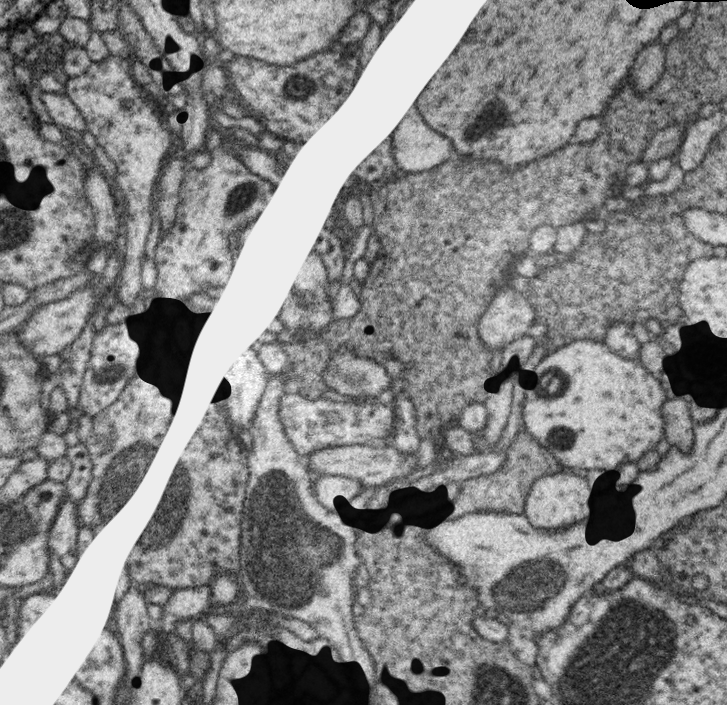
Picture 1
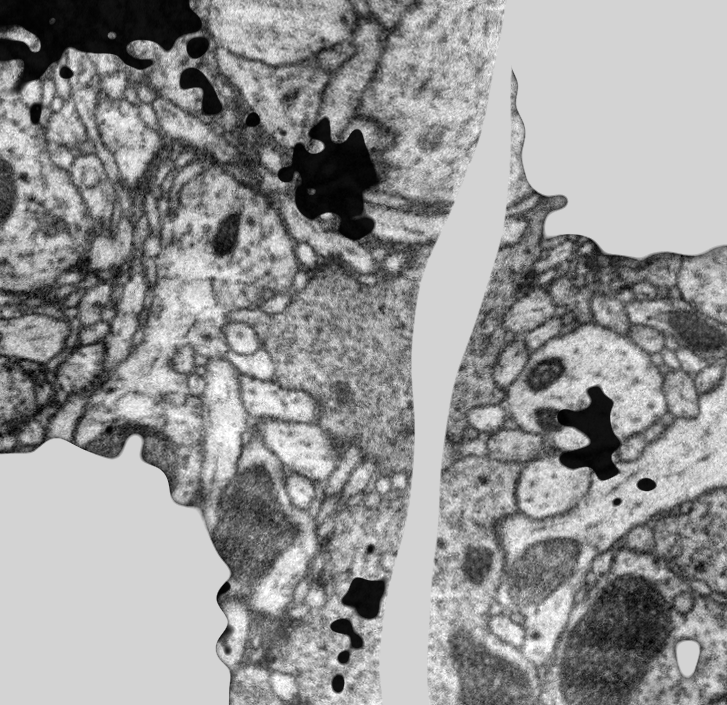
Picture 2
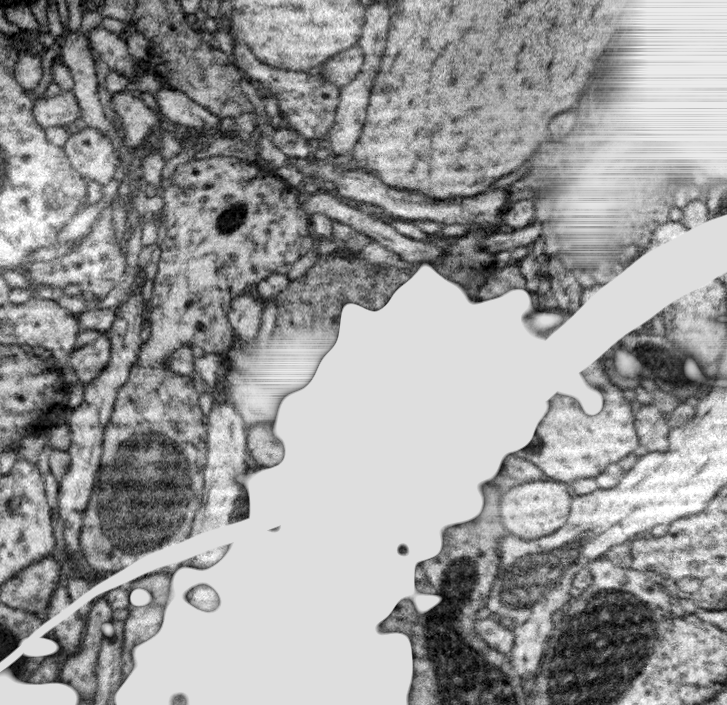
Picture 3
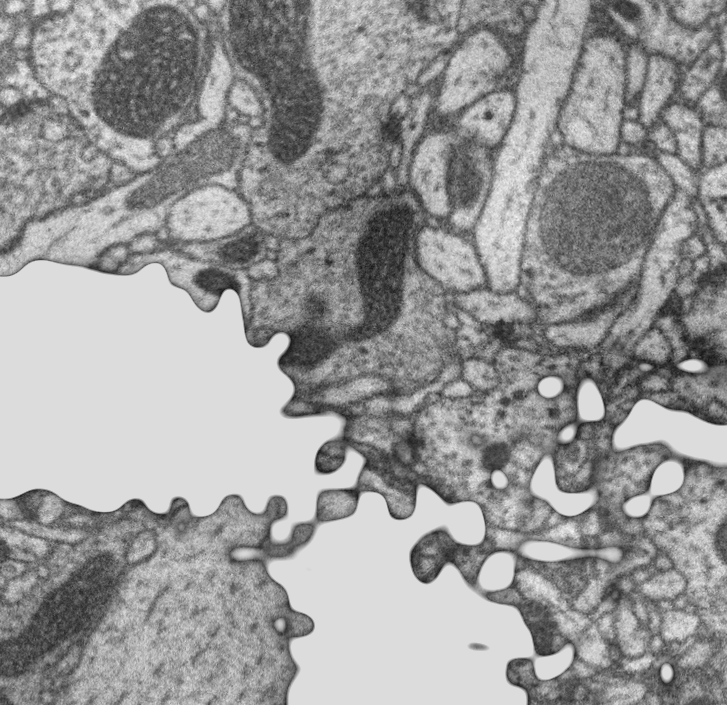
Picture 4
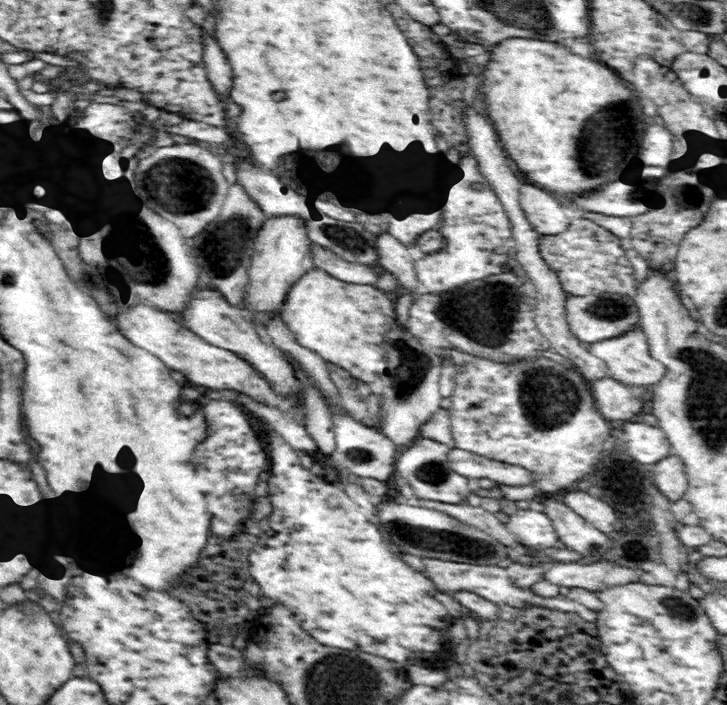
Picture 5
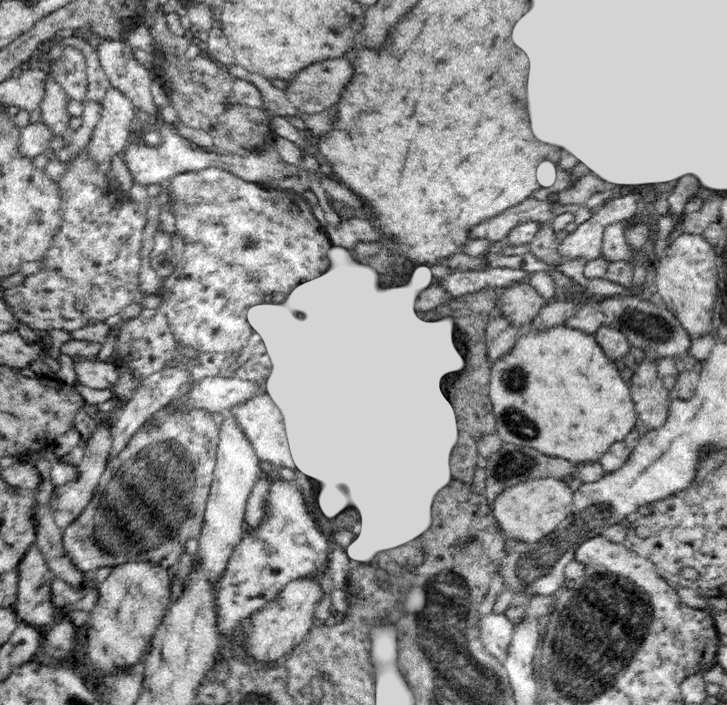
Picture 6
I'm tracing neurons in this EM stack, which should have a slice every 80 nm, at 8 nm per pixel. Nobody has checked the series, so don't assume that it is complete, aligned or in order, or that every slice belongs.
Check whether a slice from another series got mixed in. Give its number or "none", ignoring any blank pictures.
5

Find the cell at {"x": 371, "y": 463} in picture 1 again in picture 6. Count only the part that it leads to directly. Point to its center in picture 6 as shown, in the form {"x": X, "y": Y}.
{"x": 274, "y": 433}

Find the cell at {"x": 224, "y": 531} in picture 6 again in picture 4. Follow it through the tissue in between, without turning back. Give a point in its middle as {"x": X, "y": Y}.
{"x": 550, "y": 46}

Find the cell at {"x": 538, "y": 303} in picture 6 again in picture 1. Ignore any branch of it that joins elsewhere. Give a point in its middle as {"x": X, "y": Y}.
{"x": 511, "y": 316}

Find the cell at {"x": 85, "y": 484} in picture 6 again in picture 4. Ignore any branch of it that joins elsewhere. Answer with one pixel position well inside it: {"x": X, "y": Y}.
{"x": 658, "y": 277}

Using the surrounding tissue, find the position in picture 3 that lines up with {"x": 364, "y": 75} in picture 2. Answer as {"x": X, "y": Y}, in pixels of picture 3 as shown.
{"x": 374, "y": 72}

